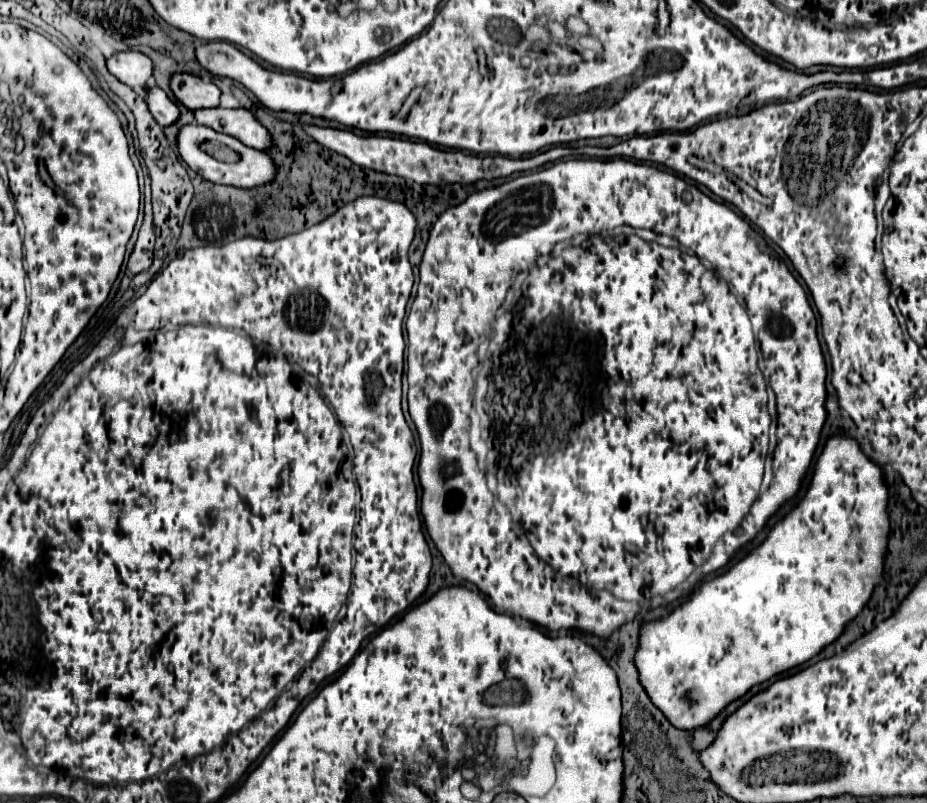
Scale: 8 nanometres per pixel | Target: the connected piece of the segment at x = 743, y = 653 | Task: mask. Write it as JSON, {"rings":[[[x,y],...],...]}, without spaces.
{"rings":[[[840,436],[830,438],[824,446],[824,452],[820,454],[820,458],[814,466],[814,476],[812,476],[812,482],[808,486],[806,496],[800,500],[800,504],[792,512],[786,514],[784,520],[780,520],[770,530],[766,542],[762,542],[752,554],[748,554],[748,556],[734,564],[724,576],[718,576],[712,582],[702,582],[698,586],[696,594],[688,602],[678,606],[670,616],[642,626],[642,638],[640,638],[640,648],[638,648],[638,654],[636,654],[636,666],[638,666],[638,672],[640,672],[640,682],[644,682],[644,688],[646,688],[648,696],[664,712],[664,716],[668,716],[668,720],[672,720],[672,724],[676,724],[682,730],[694,730],[698,726],[704,726],[728,702],[740,698],[752,686],[764,682],[764,680],[768,680],[768,678],[772,678],[772,676],[776,676],[784,670],[790,670],[798,664],[808,662],[826,644],[834,642],[842,634],[844,626],[860,614],[860,610],[868,602],[868,598],[870,598],[870,594],[872,594],[872,590],[874,590],[874,586],[876,586],[876,582],[882,574],[882,562],[884,562],[884,552],[886,552],[886,542],[888,542],[886,504],[888,504],[888,490],[882,484],[880,468],[864,456],[864,452],[860,450],[860,446],[854,440],[840,438]]]}

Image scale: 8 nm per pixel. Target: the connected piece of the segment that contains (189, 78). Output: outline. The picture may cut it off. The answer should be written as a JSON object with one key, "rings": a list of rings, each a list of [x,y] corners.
{"rings":[[[174,72],[170,78],[172,94],[190,110],[218,106],[220,90],[212,82],[202,82],[202,78],[188,72]]]}

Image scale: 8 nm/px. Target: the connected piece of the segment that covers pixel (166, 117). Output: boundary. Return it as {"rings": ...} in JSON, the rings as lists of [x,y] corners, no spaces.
{"rings":[[[152,86],[152,88],[146,88],[144,94],[142,94],[150,114],[154,116],[154,120],[160,124],[160,126],[170,126],[172,122],[178,120],[178,108],[176,104],[166,96],[164,90]]]}

